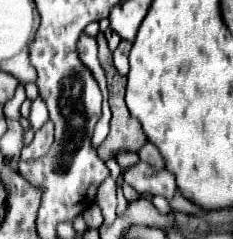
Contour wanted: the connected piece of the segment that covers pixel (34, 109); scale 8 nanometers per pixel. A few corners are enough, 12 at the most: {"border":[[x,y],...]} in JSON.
{"border":[[36,97],[30,107],[30,125],[34,131],[48,119],[46,103]]}

